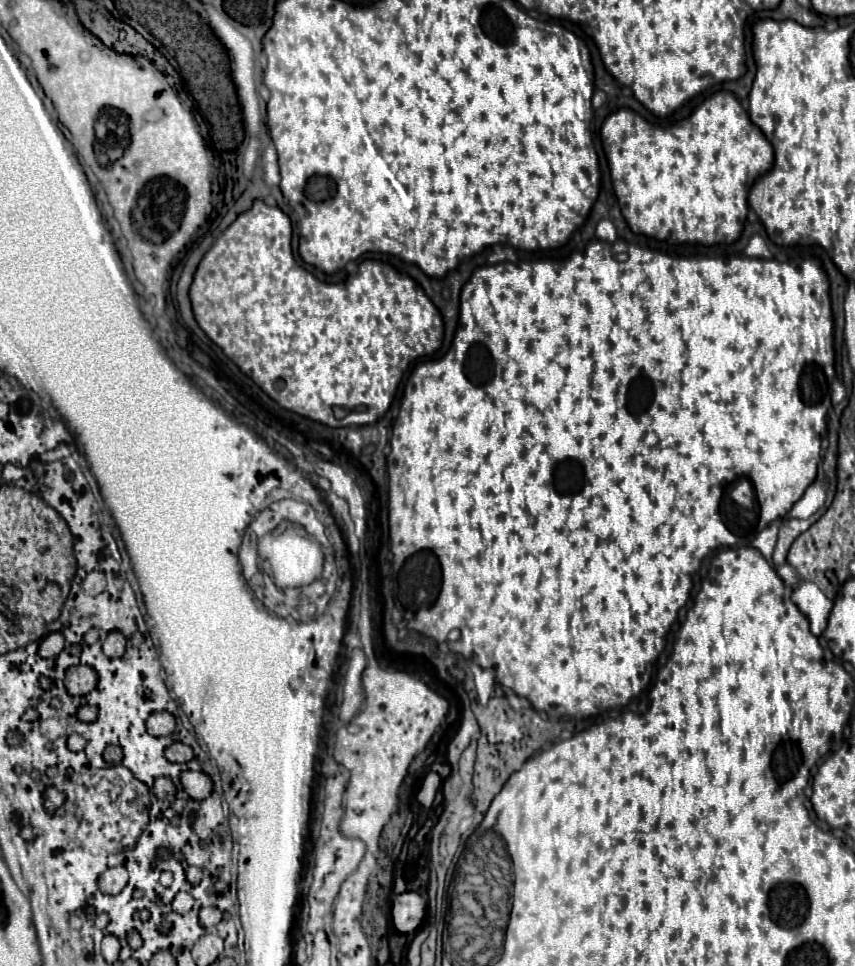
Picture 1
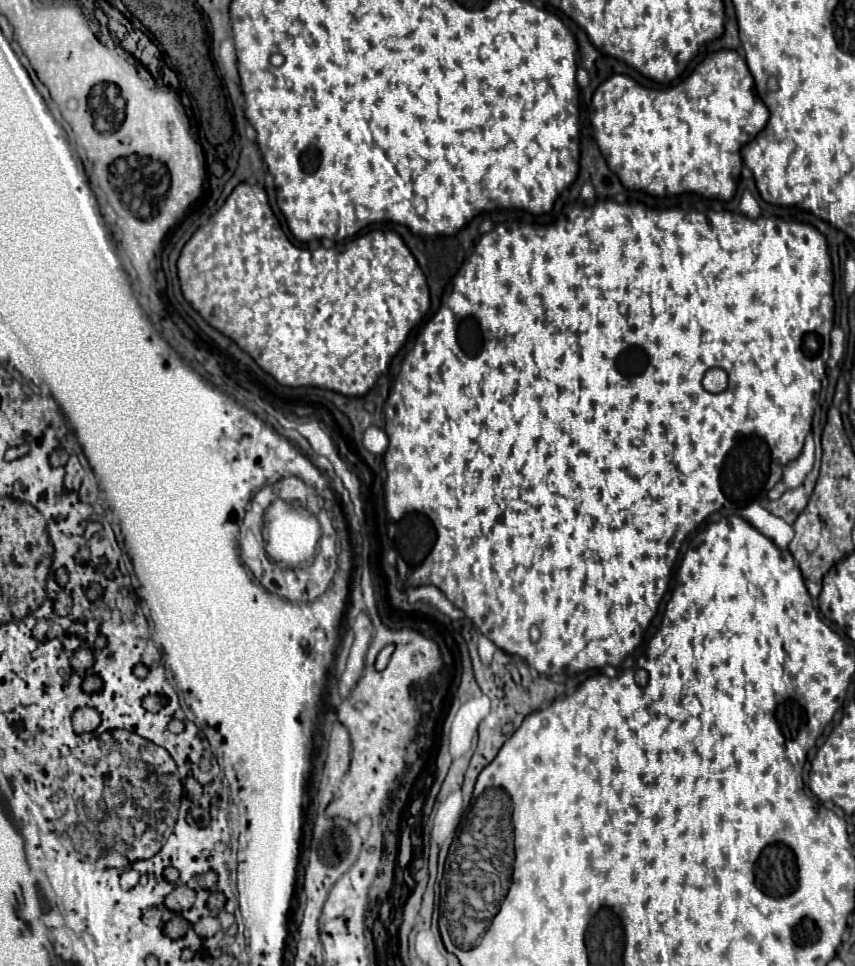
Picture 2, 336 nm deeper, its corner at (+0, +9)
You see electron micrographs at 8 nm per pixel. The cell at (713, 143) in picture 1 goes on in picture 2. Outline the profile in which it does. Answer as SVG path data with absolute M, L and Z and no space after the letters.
M735 50L709 54L691 76L667 90L649 90L629 76L615 74L595 90L591 108L595 142L609 168L619 176L625 188L641 190L657 198L691 192L703 198L717 198L723 202L731 200L743 168L741 148L751 142L769 120L767 106L757 98L753 76L749 74L741 54Z

